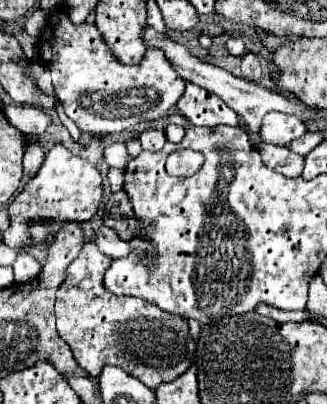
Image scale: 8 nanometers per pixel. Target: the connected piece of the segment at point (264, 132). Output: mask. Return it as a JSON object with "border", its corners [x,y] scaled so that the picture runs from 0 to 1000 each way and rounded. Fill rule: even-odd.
{"border":[[[826,277],[801,297],[789,332],[765,337],[765,356],[838,356],[838,361],[887,361],[893,347],[917,342],[936,327],[936,312],[917,292],[875,287],[862,277]]]}

